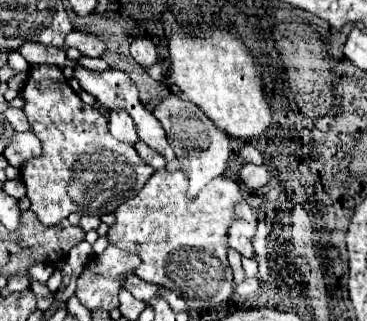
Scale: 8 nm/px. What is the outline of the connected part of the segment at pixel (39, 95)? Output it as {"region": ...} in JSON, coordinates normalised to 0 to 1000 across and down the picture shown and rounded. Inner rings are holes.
{"region":[[[120,199],[87,212],[54,299],[71,312],[65,349],[87,411],[114,442],[114,486],[76,505],[76,517],[54,536],[54,555],[71,573],[87,654],[120,704],[153,704],[196,660],[213,660],[218,673],[305,667],[316,642],[371,611],[420,542],[414,517],[381,498],[354,449],[305,430],[289,361],[218,312],[218,299],[174,249],[158,206]],[[240,530],[256,536],[251,555],[202,555]]]}

